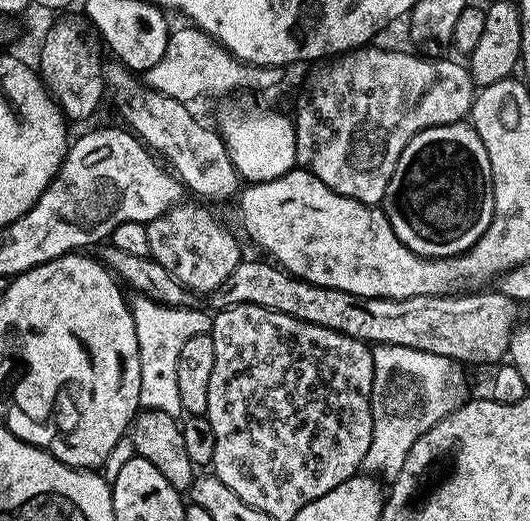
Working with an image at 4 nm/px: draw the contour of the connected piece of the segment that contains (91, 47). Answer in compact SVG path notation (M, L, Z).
M67 16L59 20L43 36L43 45L39 48L37 71L43 85L63 112L68 121L87 120L105 100L103 83L104 57L99 57L100 41L86 19L78 20Z

